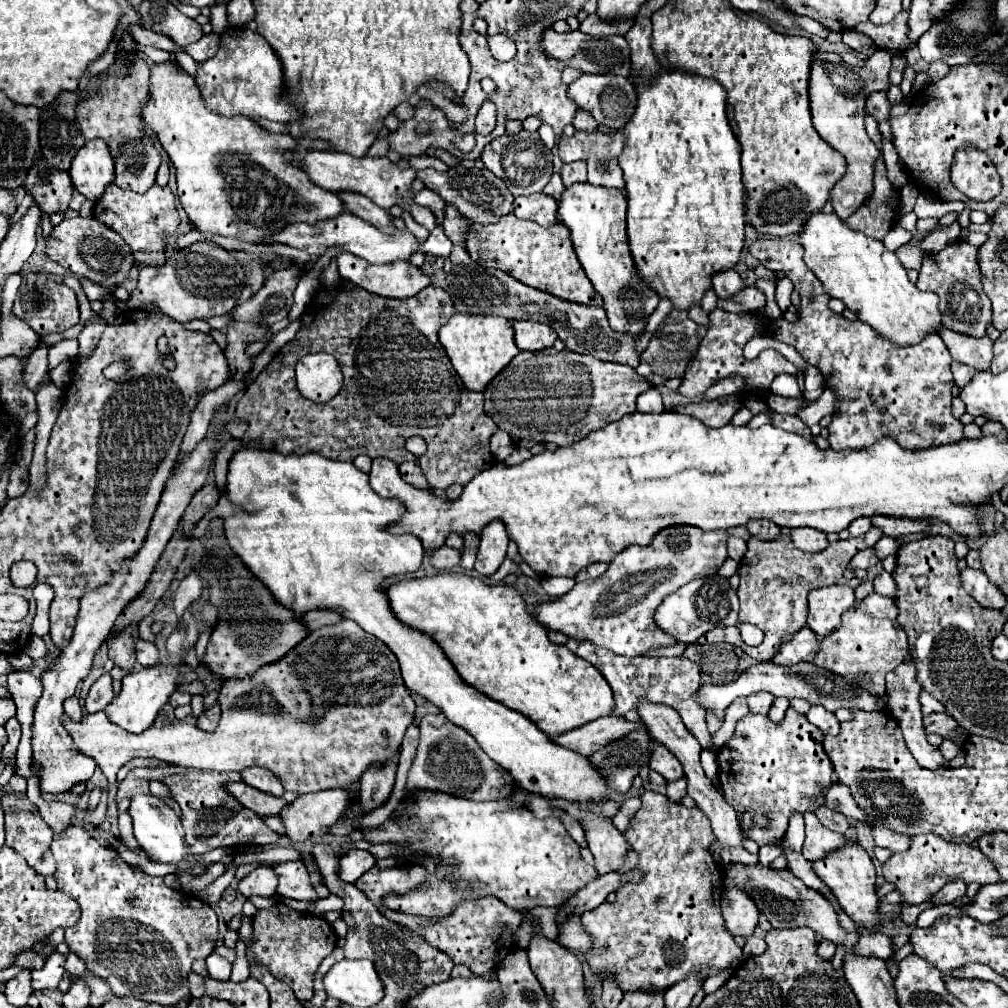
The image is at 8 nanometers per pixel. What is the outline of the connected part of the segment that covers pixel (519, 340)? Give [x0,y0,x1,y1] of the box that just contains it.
[511,320,557,350]

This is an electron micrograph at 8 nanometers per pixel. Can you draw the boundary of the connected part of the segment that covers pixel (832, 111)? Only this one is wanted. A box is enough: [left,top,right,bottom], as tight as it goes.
[809,50,891,220]

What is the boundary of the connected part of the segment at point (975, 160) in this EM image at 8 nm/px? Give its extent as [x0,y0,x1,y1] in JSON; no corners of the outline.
[951,148,1001,202]

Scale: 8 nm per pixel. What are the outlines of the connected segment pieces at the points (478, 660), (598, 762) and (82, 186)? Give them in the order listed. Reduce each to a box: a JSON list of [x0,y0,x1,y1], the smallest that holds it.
[[385,572,615,736],[589,710,653,792],[69,140,113,200]]

